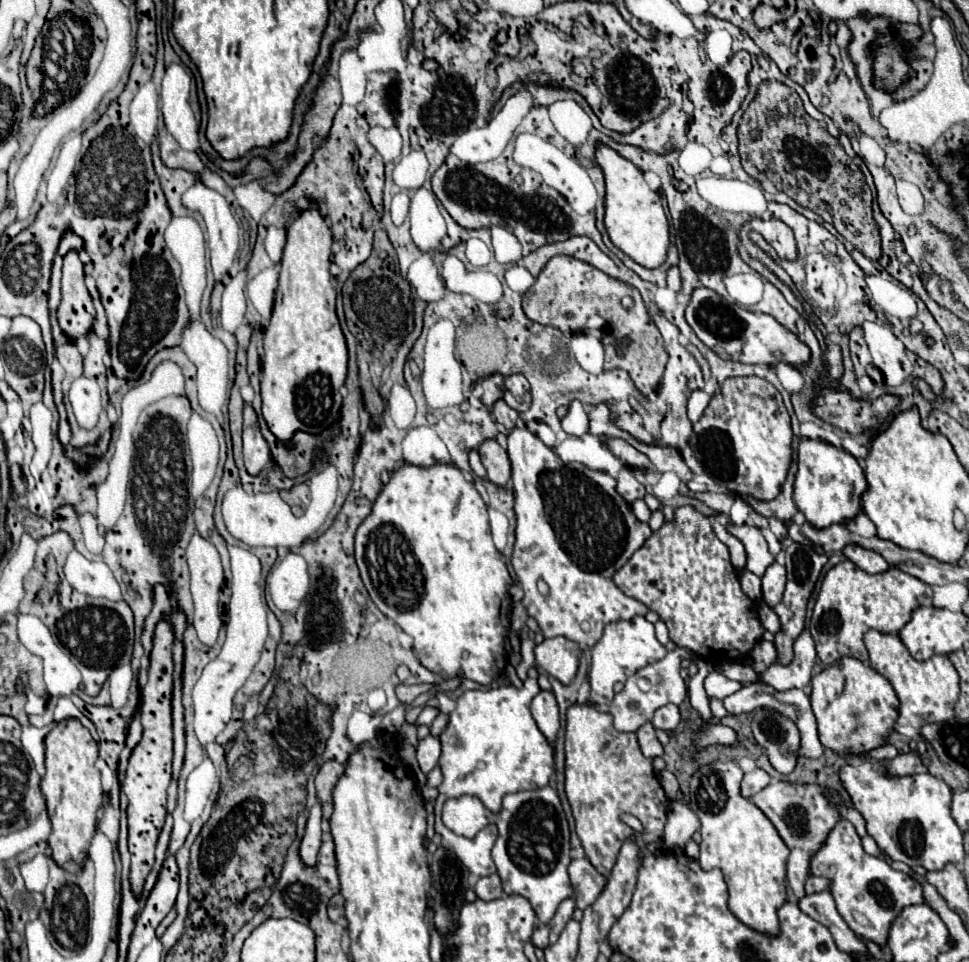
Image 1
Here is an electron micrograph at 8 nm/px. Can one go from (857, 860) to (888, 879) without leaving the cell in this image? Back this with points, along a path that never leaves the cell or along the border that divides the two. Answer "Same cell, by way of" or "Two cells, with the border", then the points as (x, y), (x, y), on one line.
Same cell, by way of (862, 874), (886, 877)

